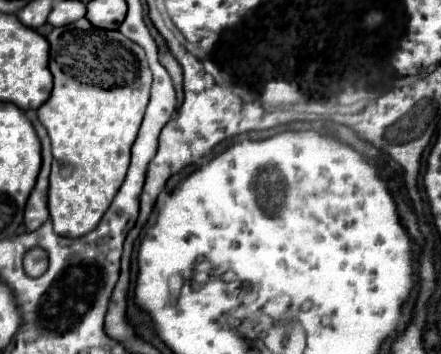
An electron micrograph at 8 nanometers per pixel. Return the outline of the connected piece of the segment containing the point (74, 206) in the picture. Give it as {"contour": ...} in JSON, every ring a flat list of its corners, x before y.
{"contour":[[86,18,54,28,46,38,50,42,50,70,54,74,54,90,50,98,38,108,38,120,48,130,54,156,48,210,56,234,78,238,98,226,100,218,124,182,130,164,130,148,136,140,148,104,152,74,144,50,138,44,122,36,118,30,100,30]]}

